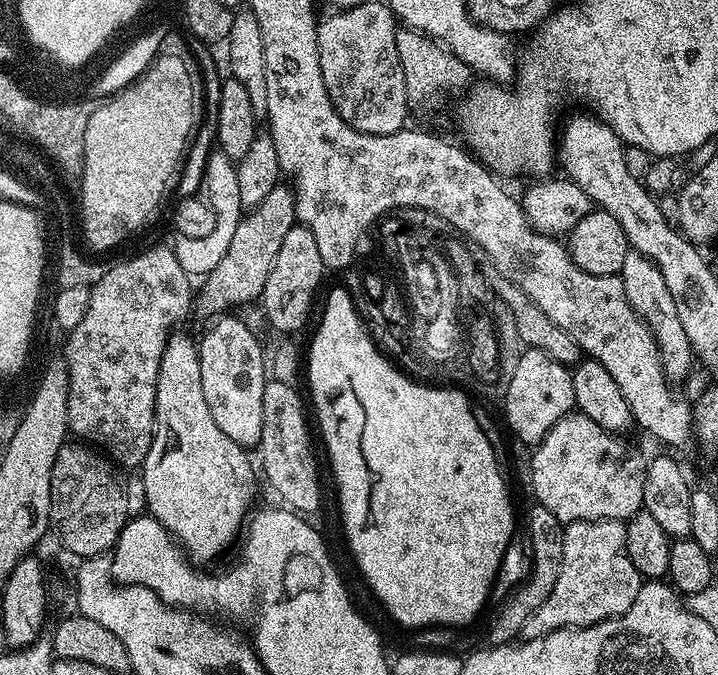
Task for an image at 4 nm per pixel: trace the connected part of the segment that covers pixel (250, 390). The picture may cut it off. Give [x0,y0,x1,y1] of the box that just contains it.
[199,314,266,450]

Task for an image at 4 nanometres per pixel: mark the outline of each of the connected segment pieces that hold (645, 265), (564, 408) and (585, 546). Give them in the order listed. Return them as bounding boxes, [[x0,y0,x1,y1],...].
[[619,250,694,381],[504,347,576,446],[520,520,642,640]]

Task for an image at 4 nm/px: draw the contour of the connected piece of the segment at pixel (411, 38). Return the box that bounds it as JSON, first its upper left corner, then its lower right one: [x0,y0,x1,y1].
[396,27,474,112]

